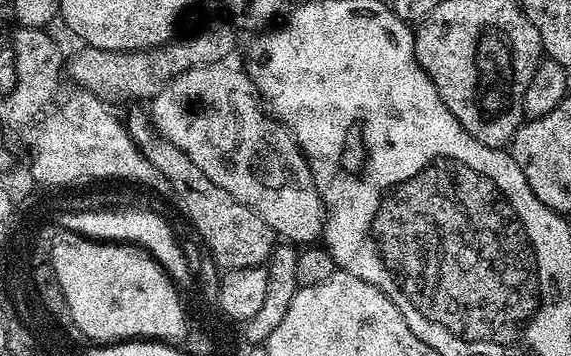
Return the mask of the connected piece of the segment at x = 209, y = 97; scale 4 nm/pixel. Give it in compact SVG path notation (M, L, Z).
M223 61L193 67L171 78L149 103L152 125L161 137L180 148L212 184L224 188L228 196L256 212L279 239L290 244L317 243L324 234L326 207L322 204L310 165L290 129L264 109L254 79L245 69L230 65Z

